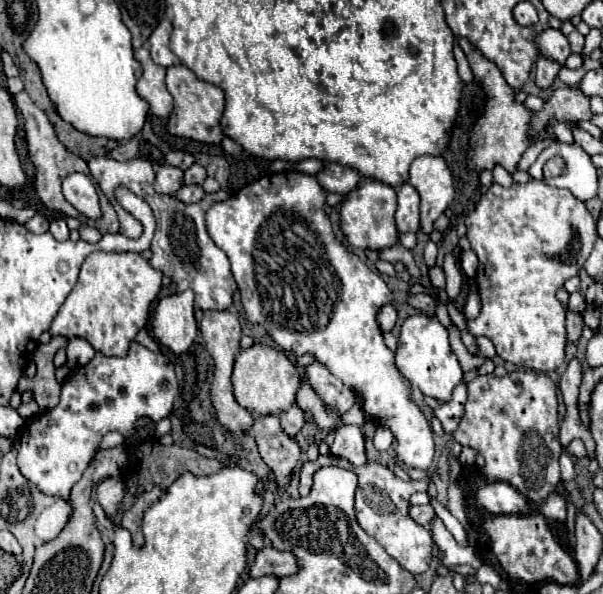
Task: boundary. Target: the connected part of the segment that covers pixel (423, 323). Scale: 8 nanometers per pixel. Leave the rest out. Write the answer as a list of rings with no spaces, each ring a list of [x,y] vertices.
[[[417,313],[403,321],[399,345],[397,345],[397,353],[395,353],[395,365],[401,371],[401,375],[411,381],[413,387],[423,391],[423,395],[429,395],[443,403],[451,401],[451,393],[453,393],[455,385],[459,385],[463,379],[463,371],[457,361],[457,355],[453,353],[453,349],[449,345],[449,333],[439,323],[437,315]]]

